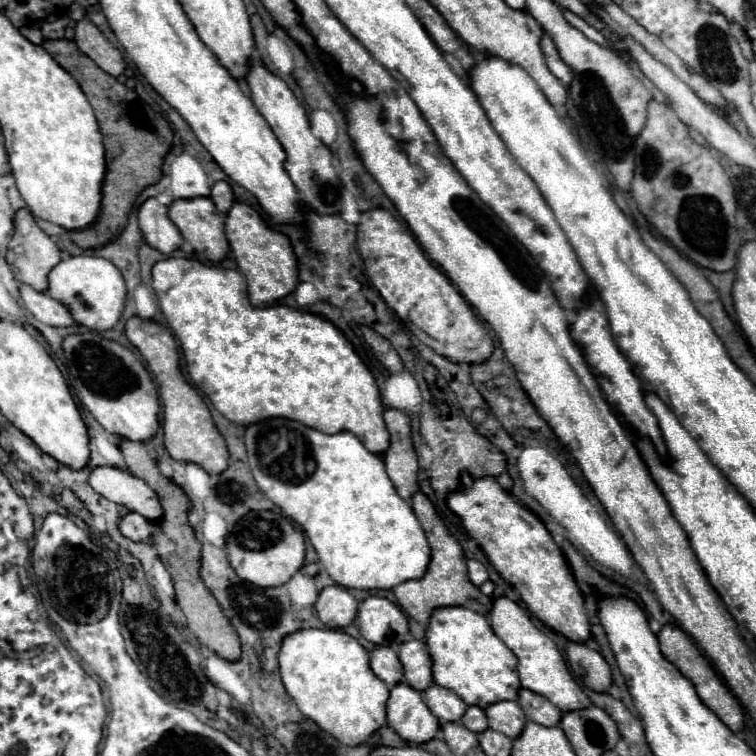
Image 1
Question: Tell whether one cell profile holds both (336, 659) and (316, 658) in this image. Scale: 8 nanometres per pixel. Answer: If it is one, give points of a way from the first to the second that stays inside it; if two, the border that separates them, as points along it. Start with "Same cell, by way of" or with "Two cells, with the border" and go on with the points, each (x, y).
Same cell, by way of (326, 662)

